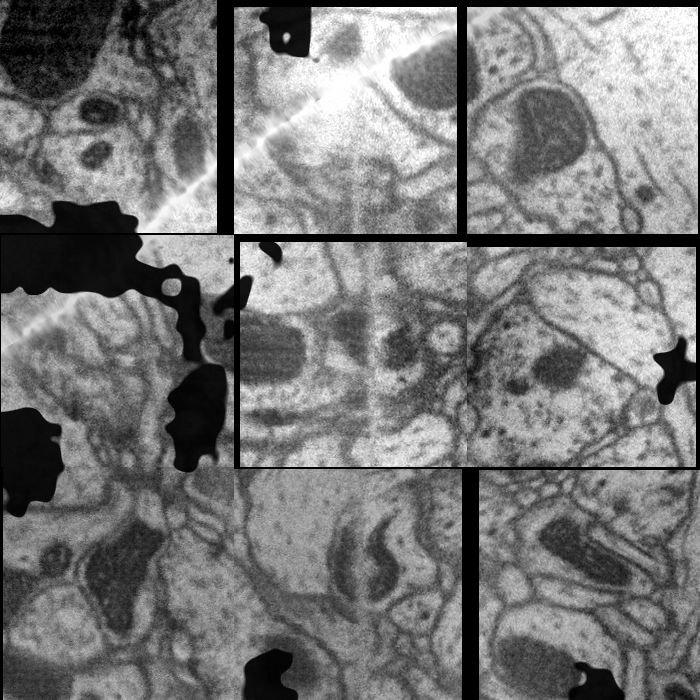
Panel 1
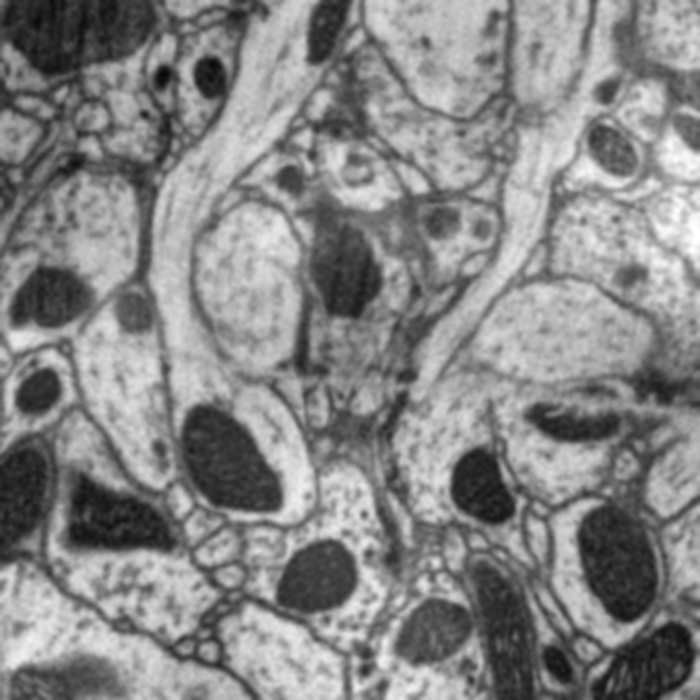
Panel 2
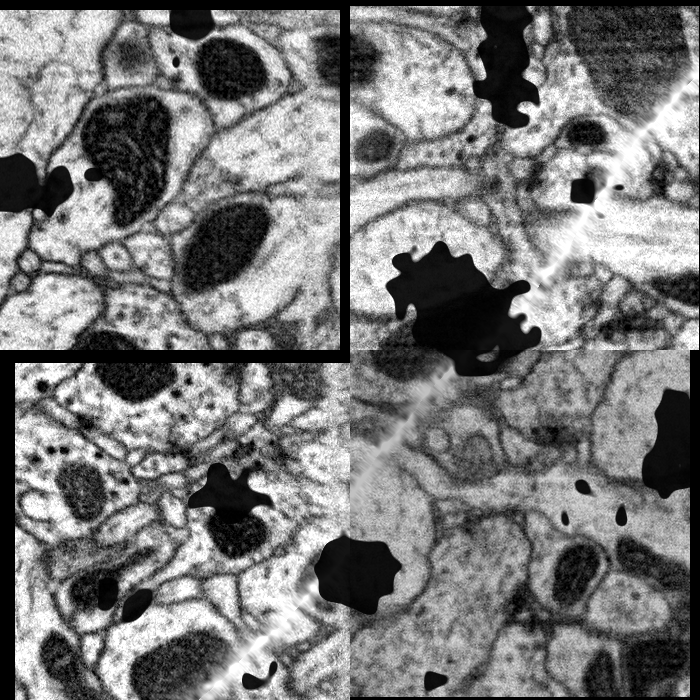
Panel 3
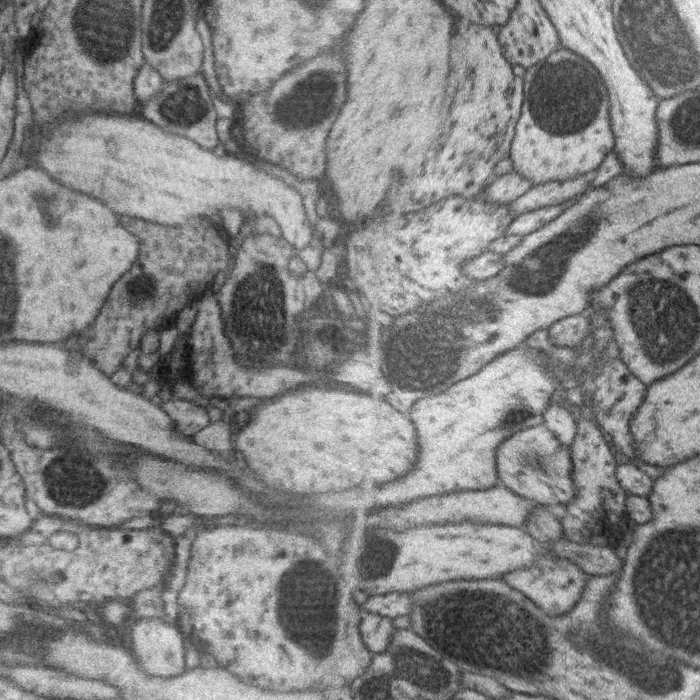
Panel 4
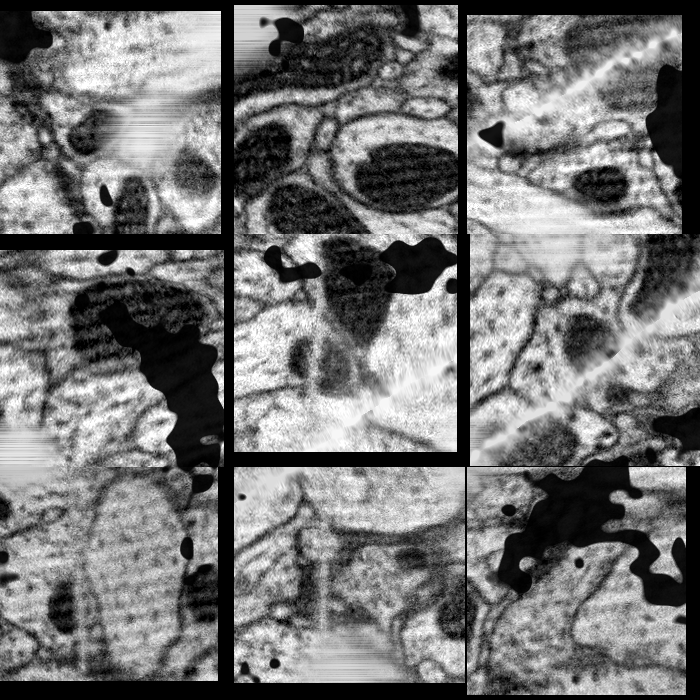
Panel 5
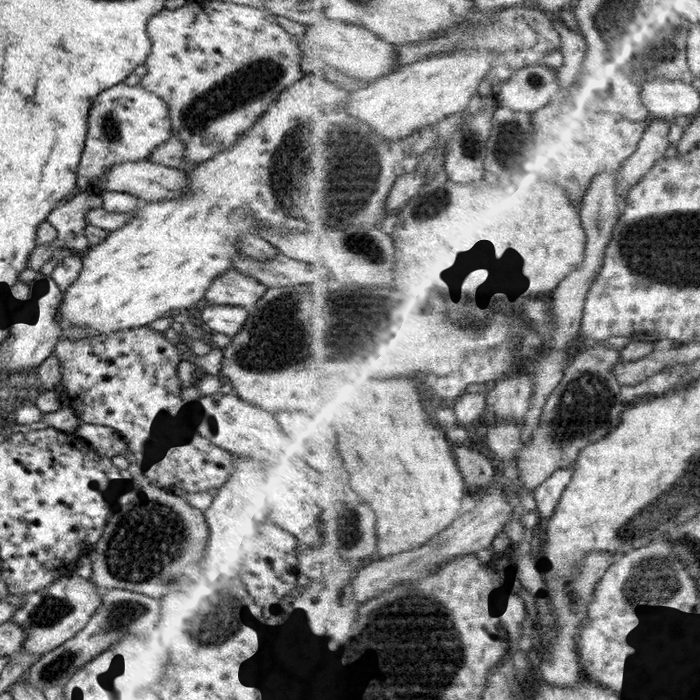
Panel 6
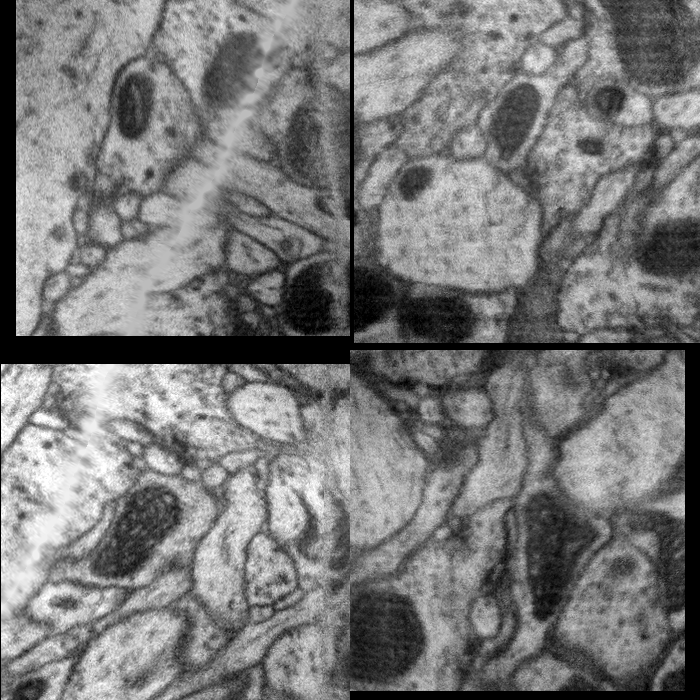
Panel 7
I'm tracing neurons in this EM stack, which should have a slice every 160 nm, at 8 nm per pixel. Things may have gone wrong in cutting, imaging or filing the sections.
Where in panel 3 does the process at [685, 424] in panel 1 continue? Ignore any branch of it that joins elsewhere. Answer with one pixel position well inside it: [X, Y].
[67, 697]

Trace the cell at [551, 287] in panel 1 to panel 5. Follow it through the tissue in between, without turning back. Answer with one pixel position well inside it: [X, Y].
[478, 347]

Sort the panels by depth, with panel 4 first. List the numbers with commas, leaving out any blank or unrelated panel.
4, 5, 2, 3, 1, 7, 6

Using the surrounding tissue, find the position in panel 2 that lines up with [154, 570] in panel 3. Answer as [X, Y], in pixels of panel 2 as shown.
[528, 575]

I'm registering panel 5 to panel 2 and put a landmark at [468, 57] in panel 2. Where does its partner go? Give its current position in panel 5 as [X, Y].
[639, 635]

